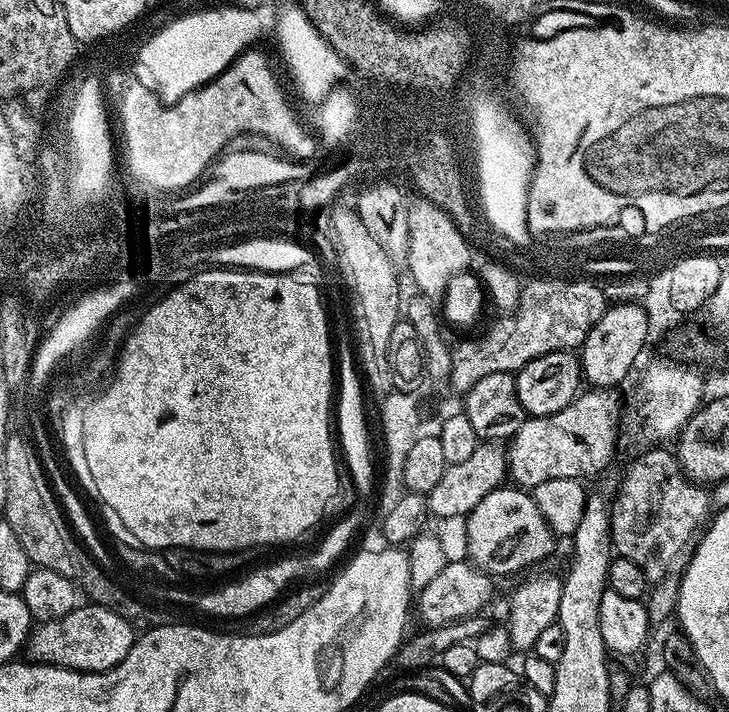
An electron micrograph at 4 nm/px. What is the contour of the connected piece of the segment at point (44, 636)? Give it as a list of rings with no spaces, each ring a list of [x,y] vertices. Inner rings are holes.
[[[91,602],[81,603],[70,614],[37,623],[26,645],[33,661],[69,668],[75,672],[106,672],[118,666],[130,650],[134,629],[126,618]]]

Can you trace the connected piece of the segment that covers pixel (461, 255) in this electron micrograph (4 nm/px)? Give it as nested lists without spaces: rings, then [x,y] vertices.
[[[416,198],[410,203],[410,242],[408,243],[408,254],[406,263],[408,263],[408,270],[412,274],[412,280],[416,283],[415,291],[421,296],[430,298],[431,300],[440,302],[444,299],[446,288],[450,280],[455,275],[462,274],[469,271],[472,260],[472,249],[466,237],[464,237],[459,230],[459,226],[443,212],[442,209],[435,205],[434,202]]]

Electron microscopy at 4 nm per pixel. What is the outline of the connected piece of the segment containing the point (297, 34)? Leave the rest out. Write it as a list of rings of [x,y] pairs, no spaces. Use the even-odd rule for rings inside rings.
[[[290,3],[280,6],[278,9],[278,22],[275,28],[274,38],[278,40],[282,56],[292,74],[294,90],[301,101],[314,106],[320,103],[330,91],[346,82],[351,77],[351,67],[344,59],[329,46],[319,30],[313,25],[311,15],[305,11],[301,3]],[[306,82],[318,88],[316,96],[306,94]]]

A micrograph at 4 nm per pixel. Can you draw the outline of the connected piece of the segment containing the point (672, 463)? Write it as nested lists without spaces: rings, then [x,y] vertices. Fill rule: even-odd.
[[[652,446],[641,451],[644,453],[625,470],[624,477],[620,480],[620,489],[616,492],[616,500],[614,496],[610,504],[612,547],[615,555],[630,558],[630,562],[639,566],[650,582],[669,579],[671,572],[668,571],[671,570],[672,563],[679,558],[680,552],[687,553],[693,547],[698,533],[705,527],[710,516],[709,489],[688,479],[680,468],[679,460],[666,449],[664,446]]]

